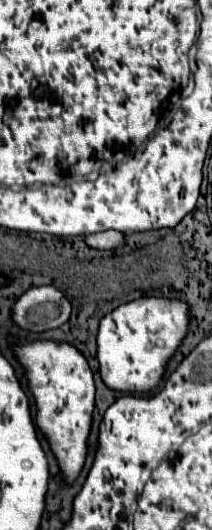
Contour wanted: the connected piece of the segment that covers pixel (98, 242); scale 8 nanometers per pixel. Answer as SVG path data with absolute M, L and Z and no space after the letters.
M105 231L105 233L97 233L97 235L87 235L85 243L91 245L93 249L113 249L123 243L123 237L125 237L123 233Z

